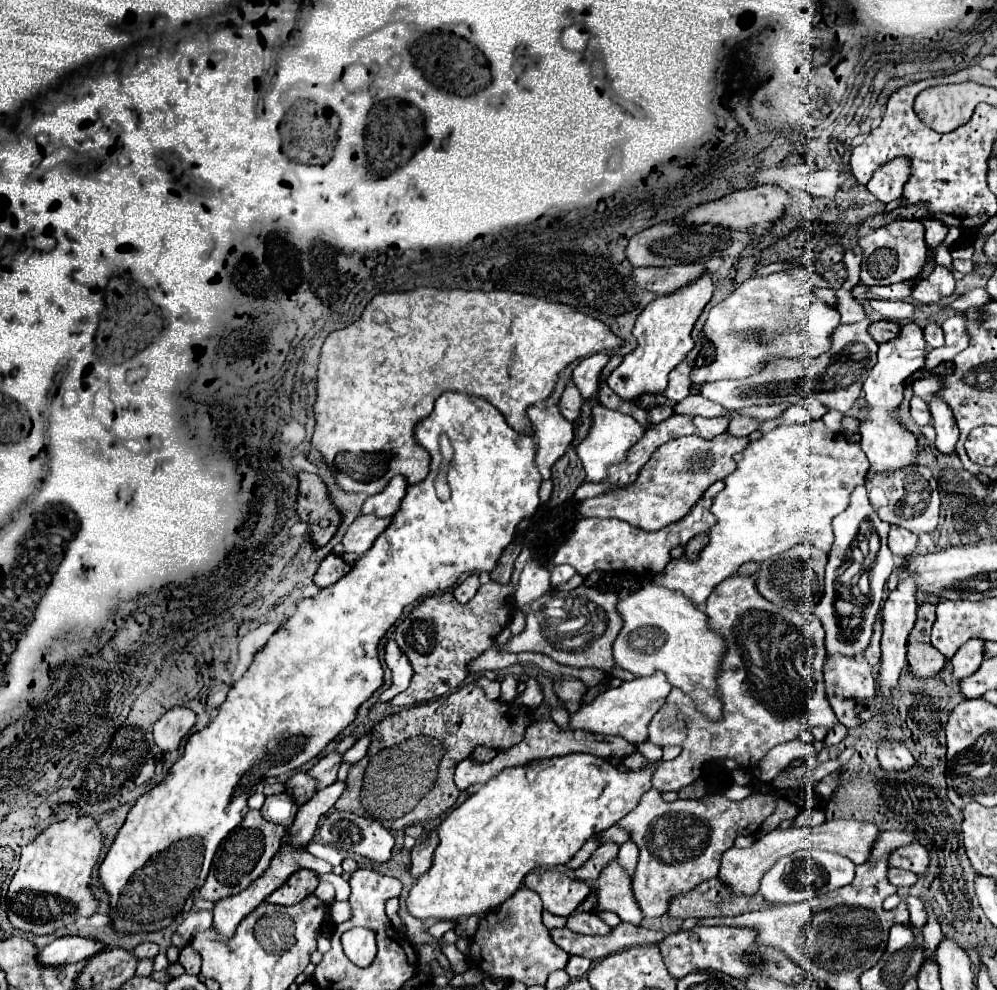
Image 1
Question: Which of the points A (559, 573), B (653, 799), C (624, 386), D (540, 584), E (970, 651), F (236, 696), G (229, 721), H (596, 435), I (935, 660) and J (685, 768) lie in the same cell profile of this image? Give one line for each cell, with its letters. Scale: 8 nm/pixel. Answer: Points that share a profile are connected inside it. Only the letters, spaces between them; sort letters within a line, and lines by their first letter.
A
B
C
D
E
F G
H
I
J

